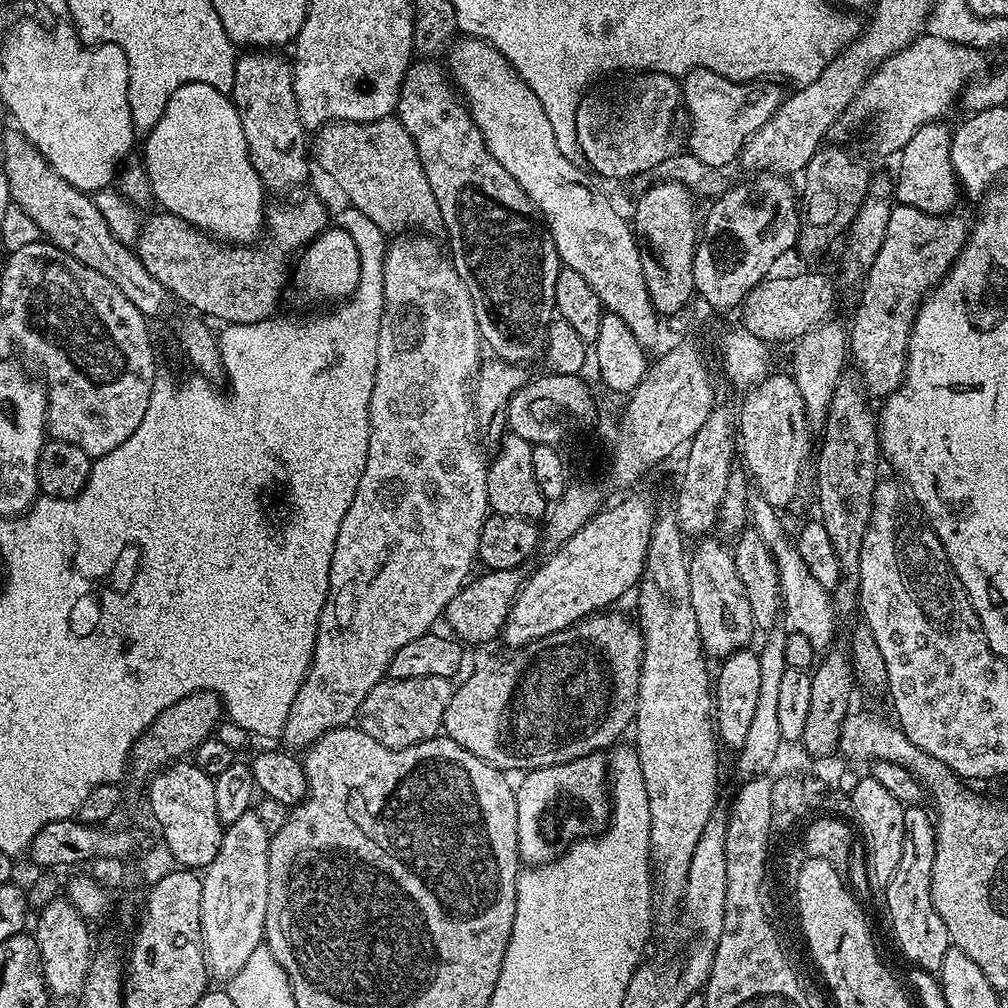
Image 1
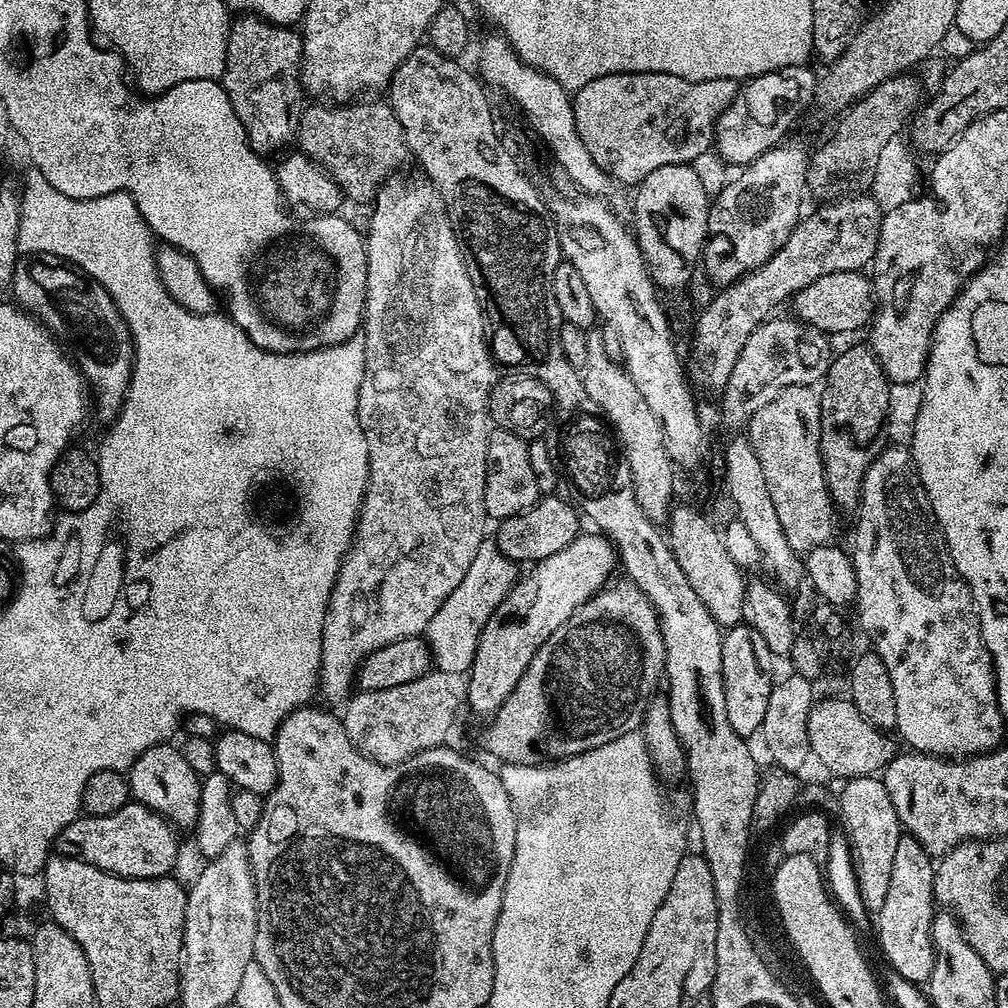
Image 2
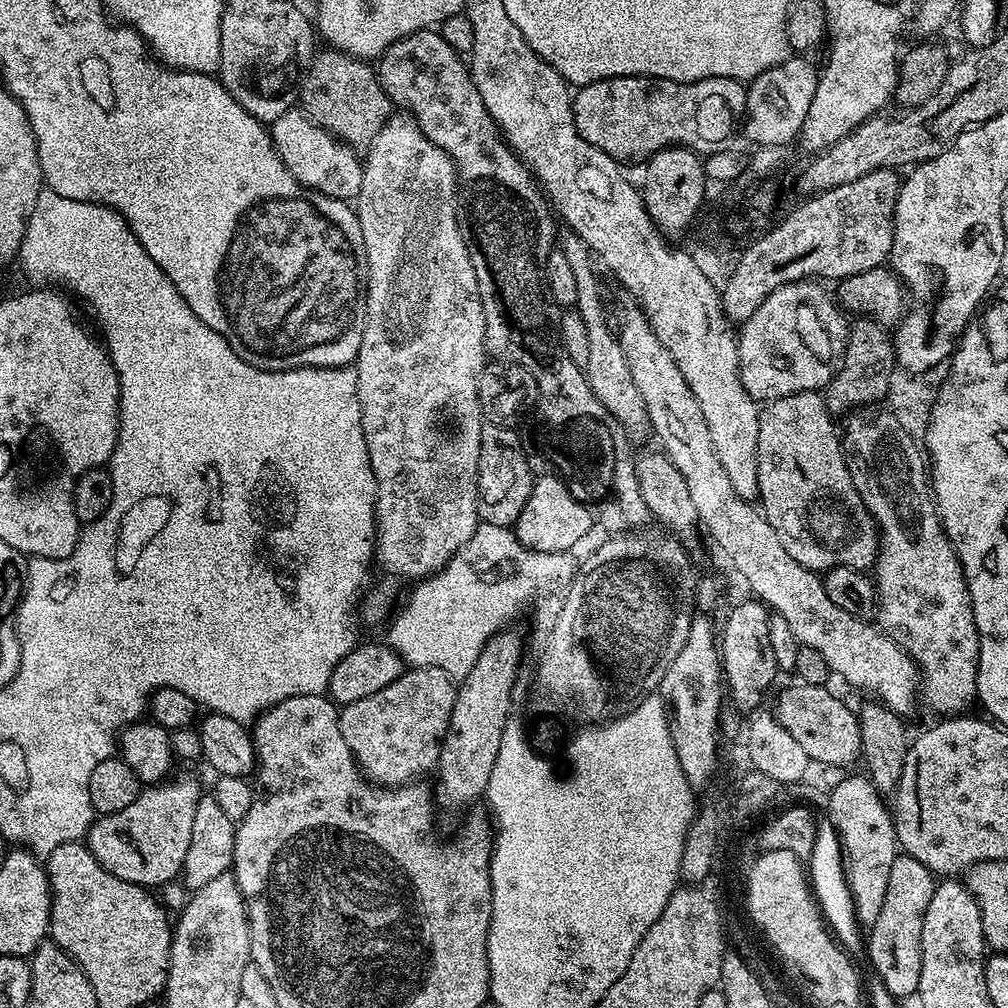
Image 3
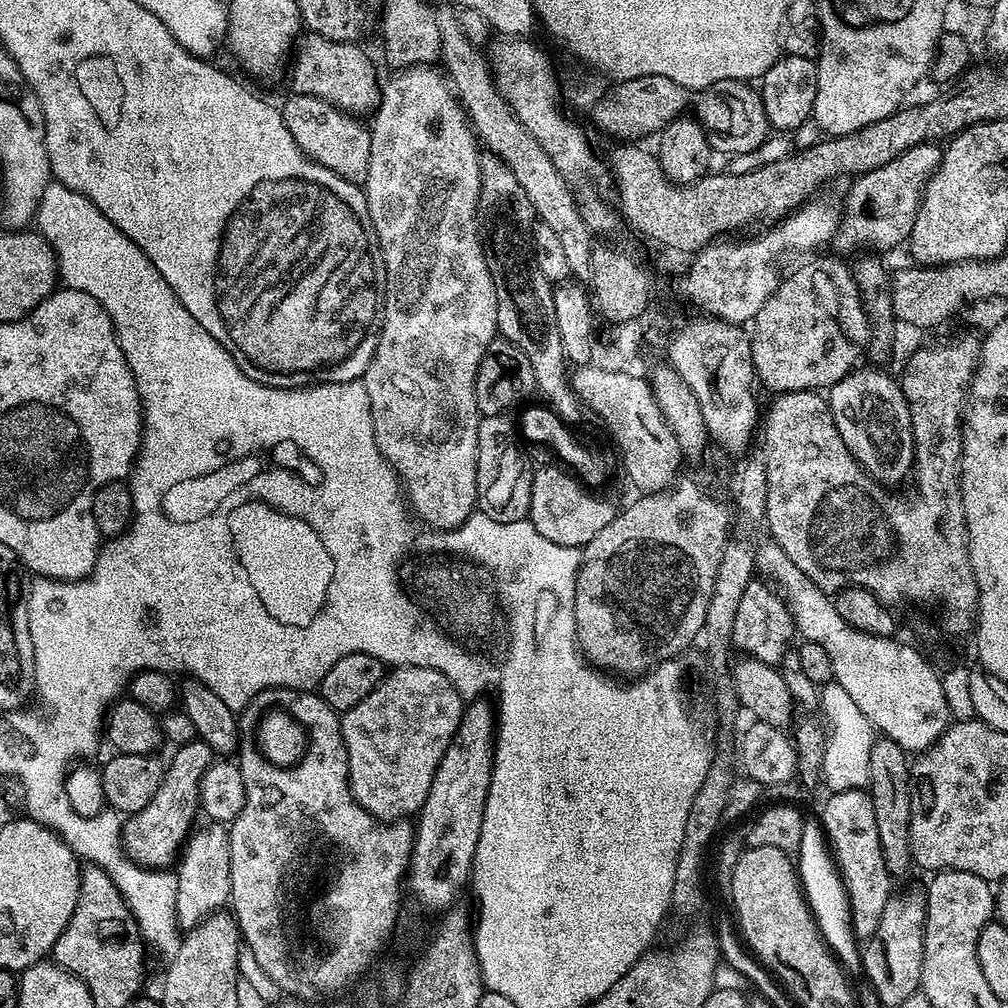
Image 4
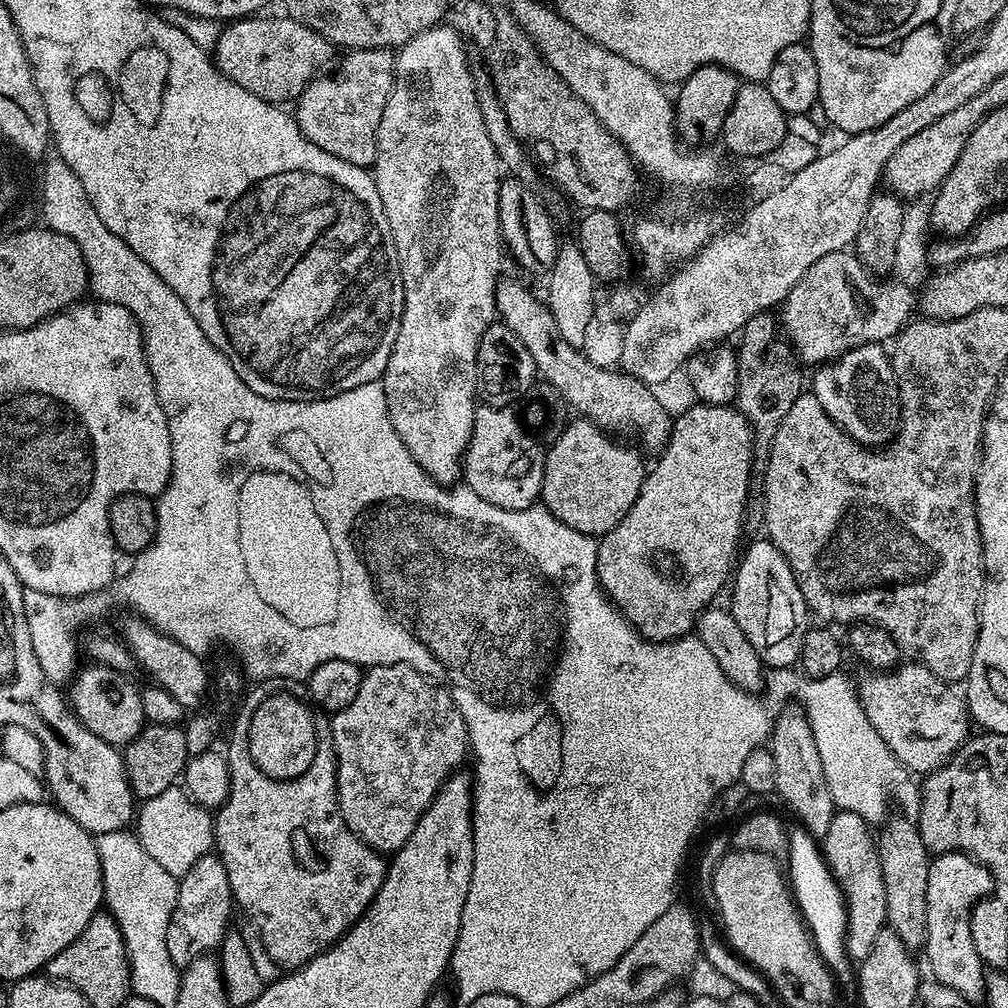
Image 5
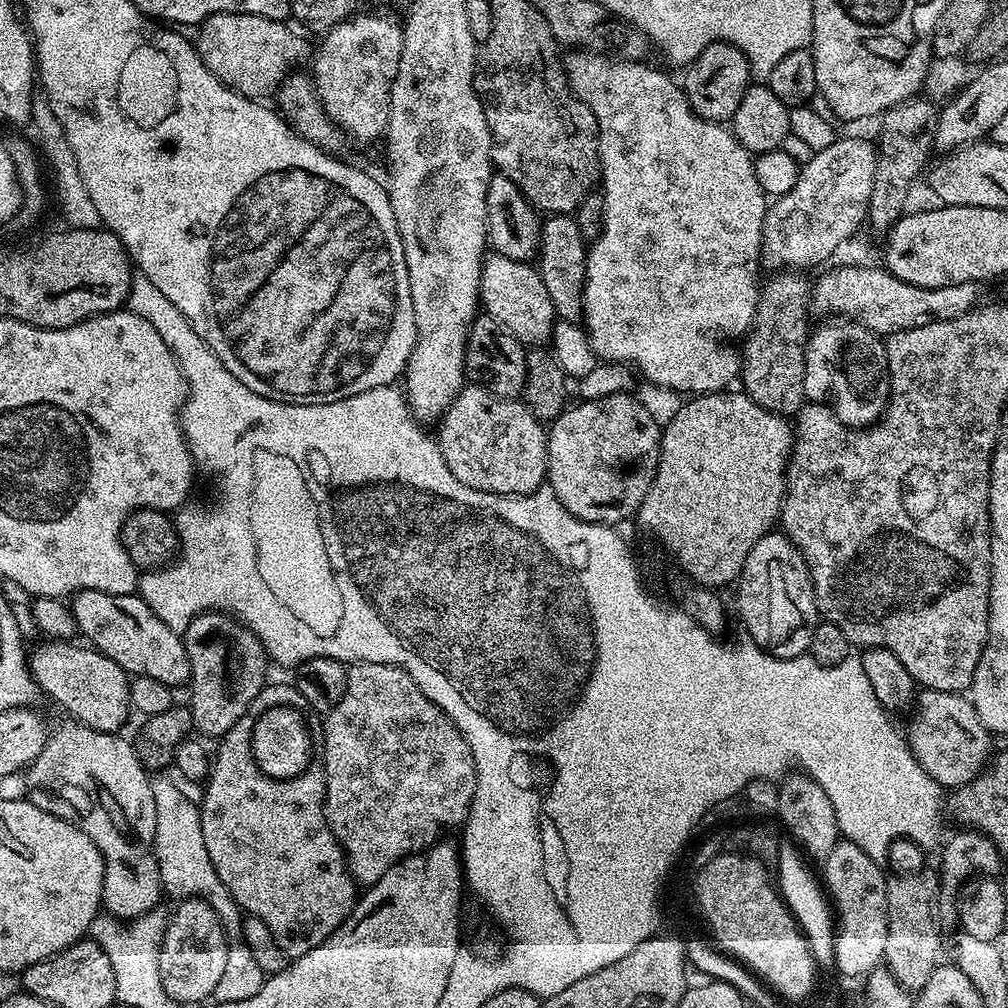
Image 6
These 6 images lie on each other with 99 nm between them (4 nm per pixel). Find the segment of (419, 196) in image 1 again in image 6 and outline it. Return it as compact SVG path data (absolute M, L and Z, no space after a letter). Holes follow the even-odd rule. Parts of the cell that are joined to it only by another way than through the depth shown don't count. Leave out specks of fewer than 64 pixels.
M214 14L199 25L194 43L205 66L230 90L263 101L288 79L295 64L309 59L310 48L308 52L307 42L295 30L291 23L254 14Z

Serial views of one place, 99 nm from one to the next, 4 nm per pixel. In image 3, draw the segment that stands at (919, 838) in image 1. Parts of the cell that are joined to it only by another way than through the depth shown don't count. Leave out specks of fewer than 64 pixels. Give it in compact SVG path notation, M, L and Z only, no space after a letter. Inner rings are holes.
M898 854L890 870L890 879L886 886L886 898L882 902L882 911L878 913L878 922L870 926L866 936L866 956L870 967L881 976L886 989L895 998L915 997L920 991L922 978L922 918L926 918L926 906L934 894L937 881L922 862L913 856Z

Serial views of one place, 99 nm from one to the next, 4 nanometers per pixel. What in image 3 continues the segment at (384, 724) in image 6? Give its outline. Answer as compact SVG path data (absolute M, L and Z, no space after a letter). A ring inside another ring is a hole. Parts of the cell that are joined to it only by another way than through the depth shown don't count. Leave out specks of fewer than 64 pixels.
M412 668L406 670L390 686L370 694L370 698L358 698L358 702L340 708L342 738L350 746L363 771L381 786L411 784L424 778L428 771L440 763L440 747L452 721L458 684L446 670L441 668Z

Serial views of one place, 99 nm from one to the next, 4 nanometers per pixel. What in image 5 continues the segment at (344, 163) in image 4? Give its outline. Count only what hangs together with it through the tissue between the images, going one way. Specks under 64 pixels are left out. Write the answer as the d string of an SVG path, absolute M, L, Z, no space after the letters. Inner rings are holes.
M358 48L343 53L344 61L333 76L317 75L299 93L300 100L294 107L294 115L302 134L314 142L326 154L334 154L334 158L342 158L342 162L350 162L359 168L371 169L376 163L376 135L378 122L382 122L382 110L386 110L386 102L392 93L394 79L394 56L387 48Z

